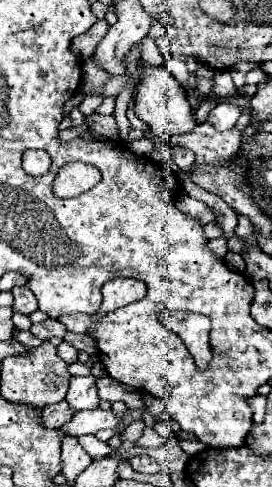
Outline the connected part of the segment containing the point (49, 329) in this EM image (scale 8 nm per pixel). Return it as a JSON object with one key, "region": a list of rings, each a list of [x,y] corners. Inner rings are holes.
{"region":[[[48,318],[48,320],[40,322],[40,324],[32,324],[30,332],[32,332],[34,336],[38,336],[40,340],[44,340],[44,338],[54,338],[54,336],[62,338],[62,336],[66,334],[66,328],[64,328],[64,324],[60,324],[58,320]]]}

